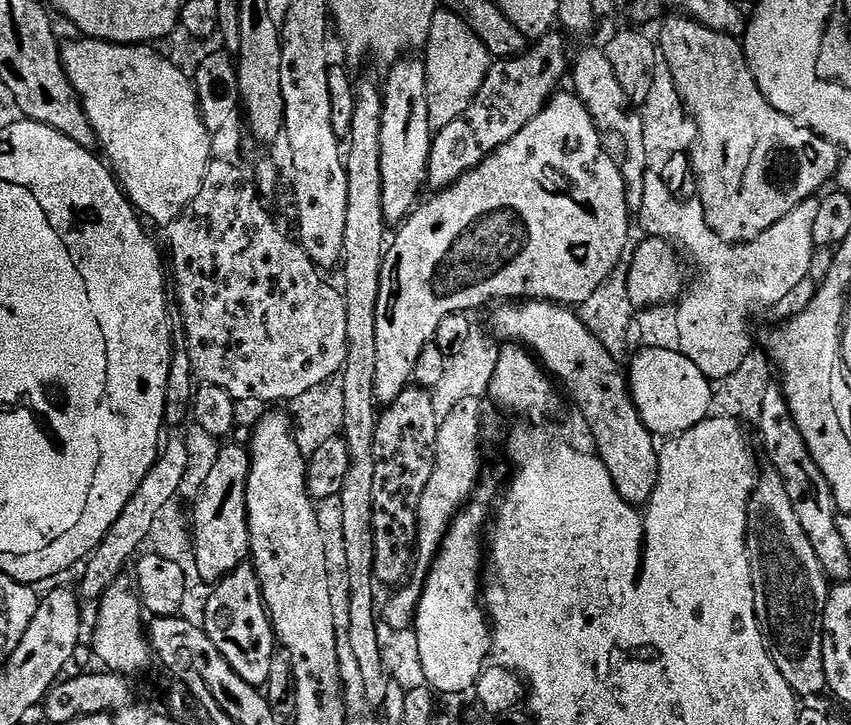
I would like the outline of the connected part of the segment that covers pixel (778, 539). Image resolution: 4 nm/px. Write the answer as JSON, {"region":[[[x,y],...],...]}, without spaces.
{"region":[[[768,470],[765,476],[763,473],[757,479],[756,489],[748,501],[748,557],[752,563],[756,620],[760,623],[760,633],[764,636],[764,644],[772,656],[774,666],[778,666],[782,678],[786,678],[797,697],[816,696],[828,688],[822,658],[822,637],[824,607],[828,601],[830,581],[818,562],[818,554],[814,554],[814,546],[810,546],[810,538],[806,538],[801,524],[798,523],[798,514],[794,514],[790,494],[786,494],[786,486],[775,470]]]}

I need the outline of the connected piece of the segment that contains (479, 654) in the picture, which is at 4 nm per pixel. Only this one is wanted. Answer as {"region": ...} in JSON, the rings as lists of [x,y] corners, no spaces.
{"region":[[[469,503],[467,507],[456,513],[444,543],[427,569],[428,577],[422,580],[424,589],[421,600],[417,604],[414,631],[418,638],[418,655],[421,658],[420,669],[427,687],[440,692],[464,692],[475,689],[476,680],[486,667],[492,651],[492,630],[485,605],[482,603],[482,584],[480,588],[480,563],[485,563],[486,552],[480,549],[480,531],[490,520],[490,508],[484,504]]]}

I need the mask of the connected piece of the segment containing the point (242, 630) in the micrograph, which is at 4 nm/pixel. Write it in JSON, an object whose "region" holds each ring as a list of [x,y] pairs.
{"region":[[[248,562],[238,565],[211,592],[212,597],[204,608],[202,619],[205,634],[244,681],[257,686],[267,685],[272,660],[278,655],[278,641],[276,633],[272,631],[272,619],[268,617],[255,568]]]}

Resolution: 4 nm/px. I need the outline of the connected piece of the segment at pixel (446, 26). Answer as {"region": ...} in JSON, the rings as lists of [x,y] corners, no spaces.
{"region":[[[437,10],[430,22],[430,34],[426,45],[427,52],[428,56],[423,57],[423,62],[426,70],[426,94],[428,95],[428,109],[430,110],[430,126],[433,130],[439,130],[445,128],[450,122],[454,122],[454,118],[458,118],[458,114],[462,114],[462,110],[466,110],[466,106],[470,106],[474,94],[478,94],[478,90],[486,78],[490,57],[487,46],[471,32],[470,26],[462,18],[447,10]]]}

